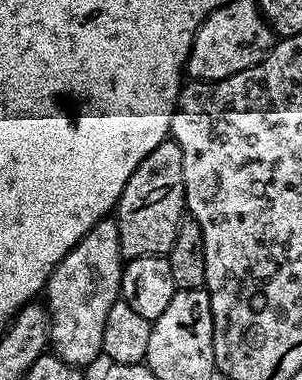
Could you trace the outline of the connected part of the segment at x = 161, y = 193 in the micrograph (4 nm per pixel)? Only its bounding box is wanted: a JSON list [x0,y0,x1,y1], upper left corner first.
[119,139,186,258]

